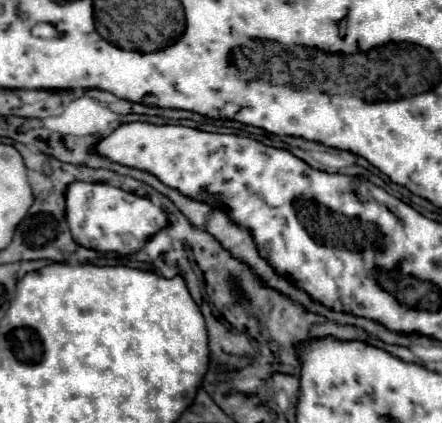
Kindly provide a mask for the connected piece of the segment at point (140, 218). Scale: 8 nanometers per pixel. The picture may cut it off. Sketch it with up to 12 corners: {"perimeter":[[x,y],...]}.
{"perimeter":[[72,182],[66,222],[80,246],[136,254],[168,224],[148,198]]}

